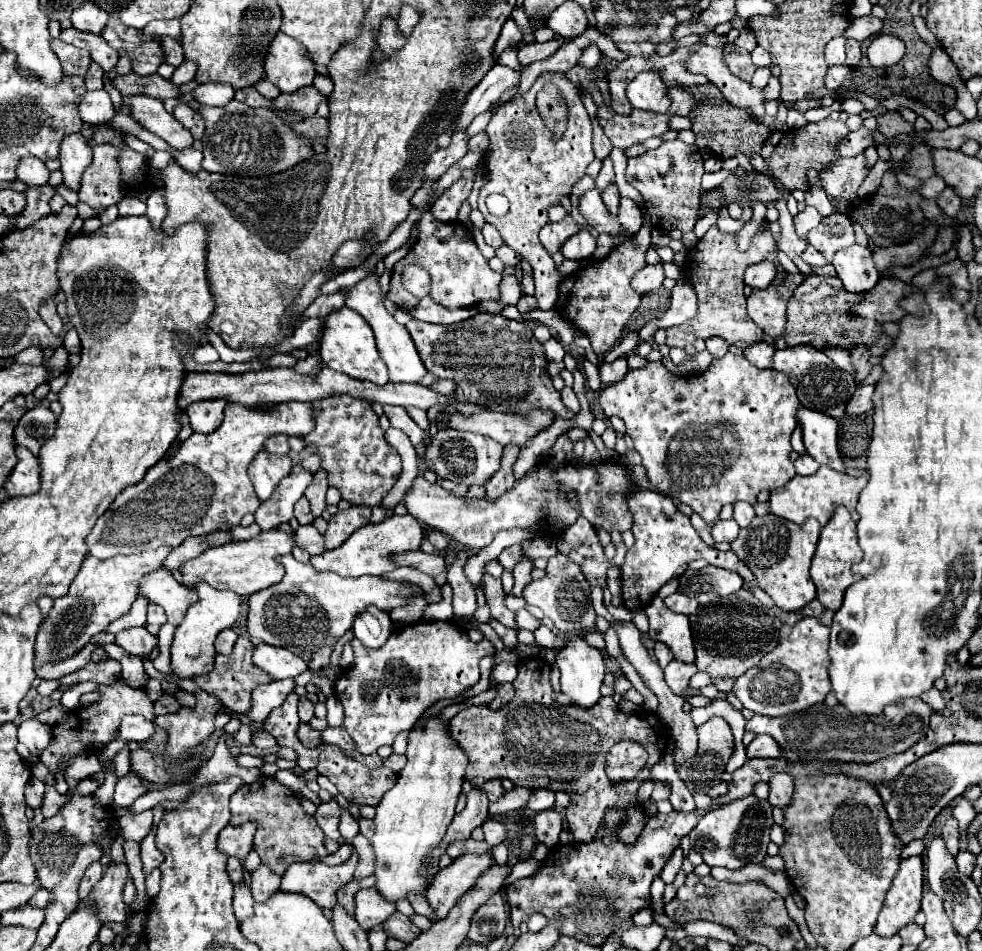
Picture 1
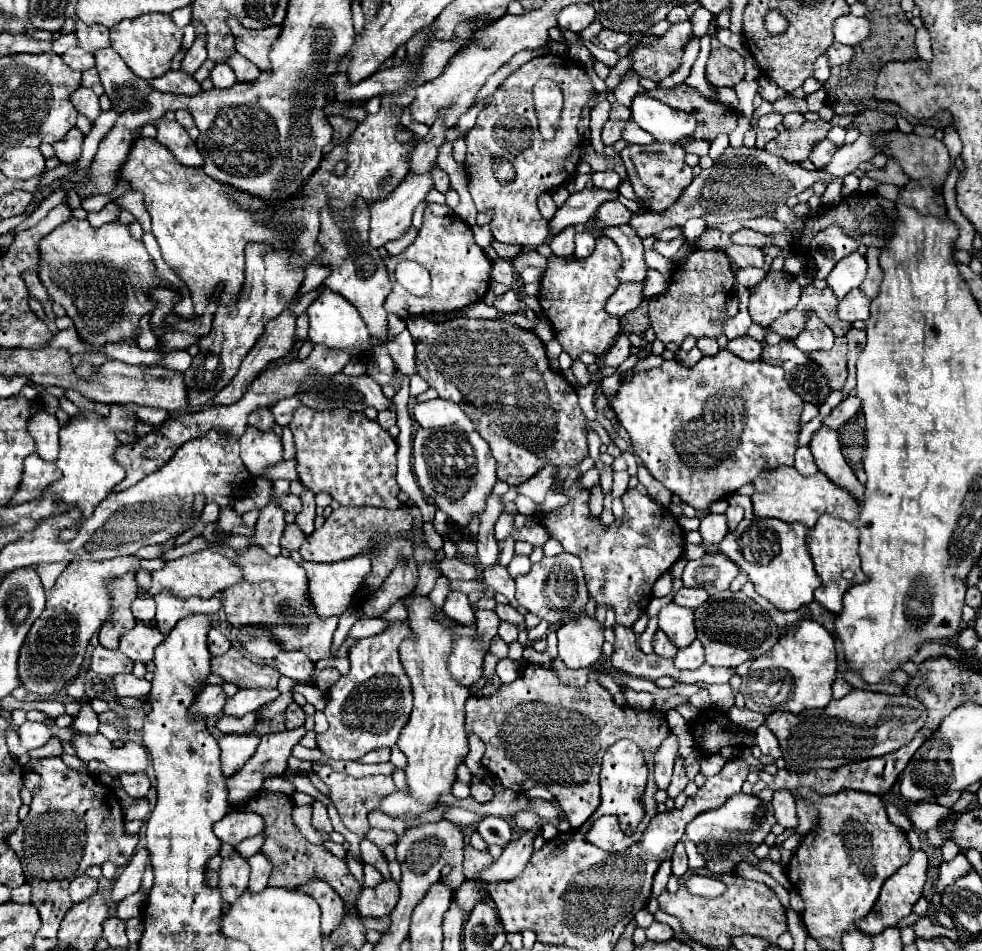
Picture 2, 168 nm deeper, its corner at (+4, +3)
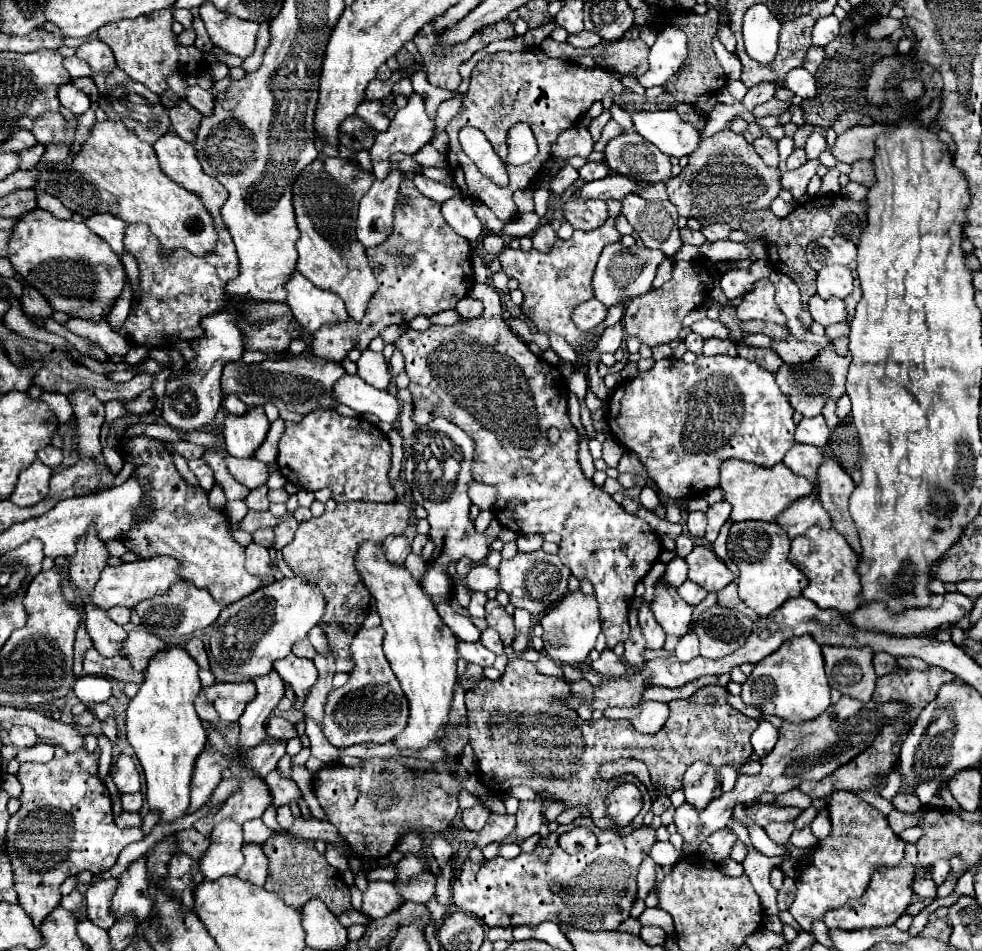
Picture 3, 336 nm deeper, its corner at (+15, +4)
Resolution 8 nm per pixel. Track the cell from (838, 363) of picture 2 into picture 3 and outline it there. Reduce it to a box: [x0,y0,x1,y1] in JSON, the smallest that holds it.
[772,333,828,365]

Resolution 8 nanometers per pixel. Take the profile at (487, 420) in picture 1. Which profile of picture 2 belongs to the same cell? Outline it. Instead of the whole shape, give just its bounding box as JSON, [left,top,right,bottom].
[413,400,477,432]

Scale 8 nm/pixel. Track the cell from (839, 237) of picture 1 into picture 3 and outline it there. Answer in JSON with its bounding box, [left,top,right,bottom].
[806,237,856,271]

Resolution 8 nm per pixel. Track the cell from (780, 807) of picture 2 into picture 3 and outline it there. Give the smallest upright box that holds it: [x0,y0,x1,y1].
[764,823,794,845]

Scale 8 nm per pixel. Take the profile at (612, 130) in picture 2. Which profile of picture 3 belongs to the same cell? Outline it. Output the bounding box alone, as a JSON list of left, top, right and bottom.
[552,125,594,159]

